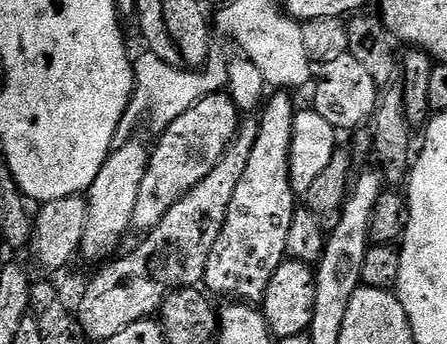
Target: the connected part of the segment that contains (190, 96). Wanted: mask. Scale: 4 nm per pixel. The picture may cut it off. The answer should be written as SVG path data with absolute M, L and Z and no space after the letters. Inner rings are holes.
M142 52L138 58L136 55L133 62L133 98L127 112L123 112L123 120L119 120L119 128L113 137L114 147L122 146L136 135L133 133L137 130L137 122L149 121L157 132L163 132L175 120L179 120L179 116L187 112L187 108L199 104L199 100L222 93L229 81L225 68L224 61L213 60L204 68L180 70L159 60L159 56L154 54Z

